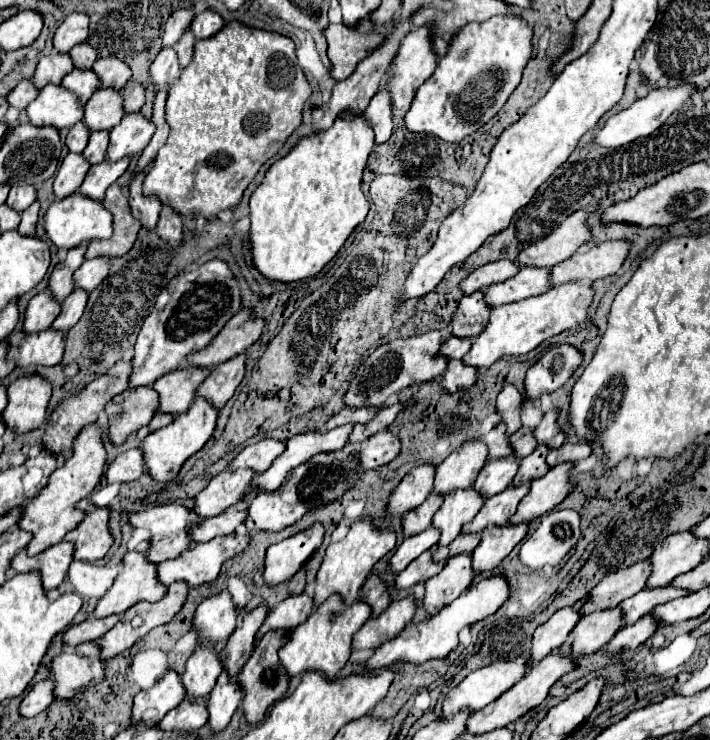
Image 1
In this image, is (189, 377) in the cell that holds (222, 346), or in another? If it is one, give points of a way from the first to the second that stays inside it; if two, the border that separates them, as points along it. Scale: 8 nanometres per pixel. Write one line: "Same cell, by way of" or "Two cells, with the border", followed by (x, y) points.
Two cells, with the border (181, 367), (188, 367), (191, 365), (206, 368), (213, 367)

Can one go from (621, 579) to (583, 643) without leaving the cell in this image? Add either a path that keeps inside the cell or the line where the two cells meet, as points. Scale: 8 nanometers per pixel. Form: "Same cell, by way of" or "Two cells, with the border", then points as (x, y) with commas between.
Two cells, with the border (581, 617), (588, 616), (588, 614), (593, 614), (597, 611), (609, 610), (610, 608), (619, 607)

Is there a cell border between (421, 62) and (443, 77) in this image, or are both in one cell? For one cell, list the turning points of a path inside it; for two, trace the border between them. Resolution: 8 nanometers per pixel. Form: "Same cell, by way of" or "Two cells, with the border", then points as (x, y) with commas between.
Two cells, with the border (408, 111), (416, 92), (436, 71), (439, 57)

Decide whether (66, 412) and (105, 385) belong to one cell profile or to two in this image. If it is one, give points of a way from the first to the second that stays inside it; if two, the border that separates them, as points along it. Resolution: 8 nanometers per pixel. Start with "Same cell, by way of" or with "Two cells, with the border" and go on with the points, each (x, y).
Same cell, by way of (88, 396)

